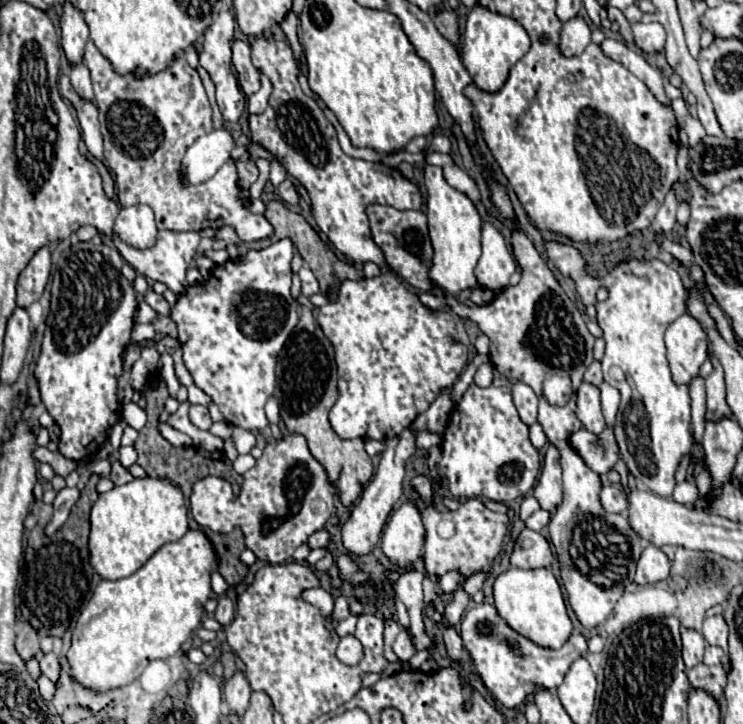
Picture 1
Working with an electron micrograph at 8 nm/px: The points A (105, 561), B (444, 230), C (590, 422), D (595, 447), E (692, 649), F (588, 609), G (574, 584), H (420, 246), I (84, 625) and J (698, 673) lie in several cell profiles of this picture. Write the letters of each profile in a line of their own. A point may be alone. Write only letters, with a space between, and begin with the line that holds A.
A
B
C
D
E
F G
H
I
J

